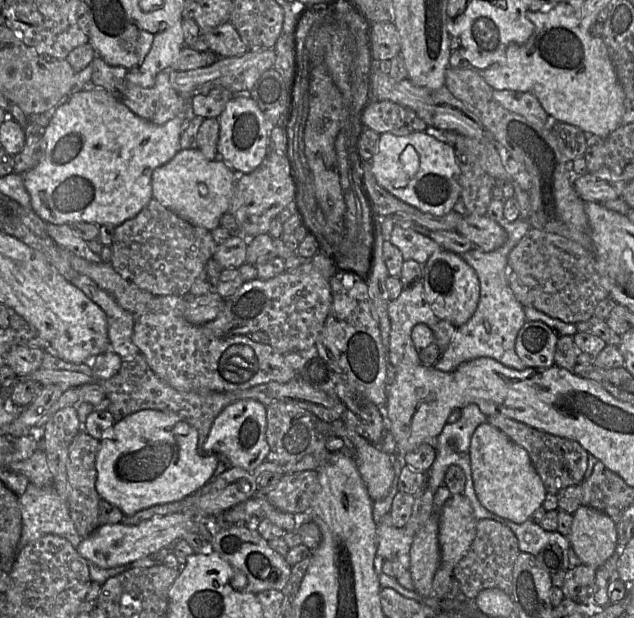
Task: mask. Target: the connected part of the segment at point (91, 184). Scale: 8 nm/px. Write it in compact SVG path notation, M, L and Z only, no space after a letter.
M95 88L92 90L82 90L71 94L66 101L60 103L52 117L50 124L45 128L43 133L44 151L43 156L36 167L27 171L23 175L24 185L30 195L31 207L37 216L47 223L57 225L71 224L75 222L94 223L99 226L111 224L115 227L125 221L136 217L140 211L153 198L152 193L152 174L153 171L169 162L180 148L180 137L184 130L183 118L175 117L162 125L154 124L137 115L135 115L126 105L118 102L104 88Z

